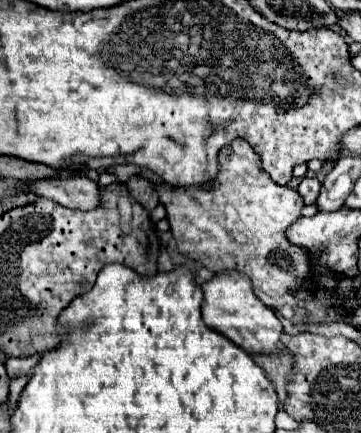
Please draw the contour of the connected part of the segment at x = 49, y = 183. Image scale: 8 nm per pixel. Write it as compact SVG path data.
M73 176L67 180L39 180L29 184L29 190L61 206L77 210L93 210L101 204L101 186L85 176Z

